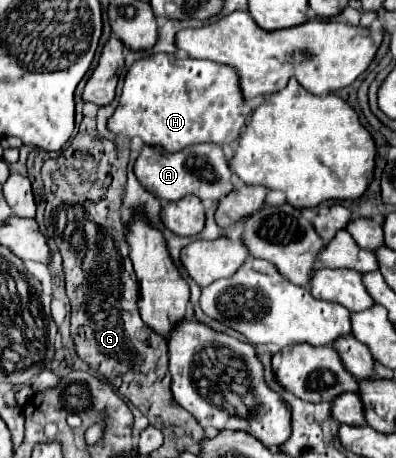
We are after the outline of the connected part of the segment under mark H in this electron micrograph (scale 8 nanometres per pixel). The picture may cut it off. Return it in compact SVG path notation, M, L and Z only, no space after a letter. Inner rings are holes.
M151 54L139 62L135 62L123 84L123 92L119 98L119 106L115 114L109 118L109 130L117 136L139 136L149 146L161 146L167 152L179 152L185 146L193 144L231 144L241 136L241 128L251 114L251 108L245 104L239 86L239 74L235 68L225 64L217 64L211 60L193 60L183 58L171 62L169 54Z

